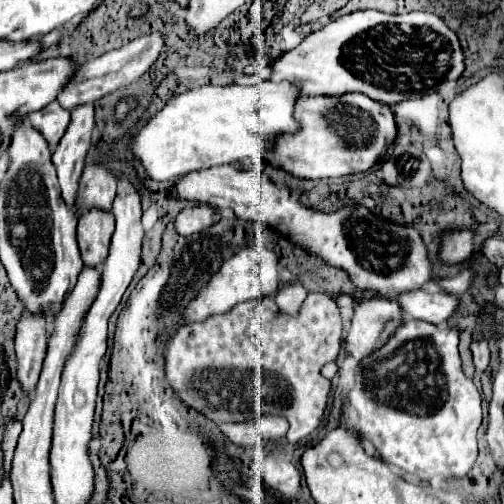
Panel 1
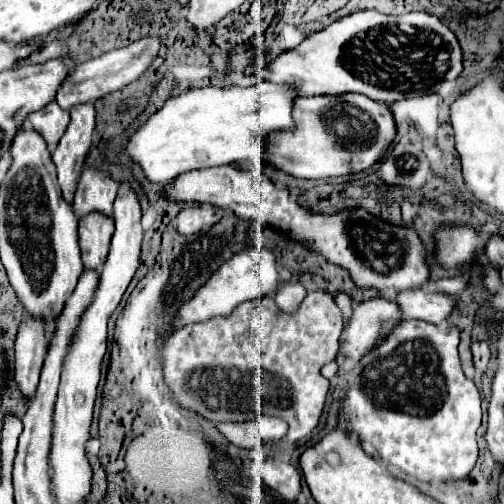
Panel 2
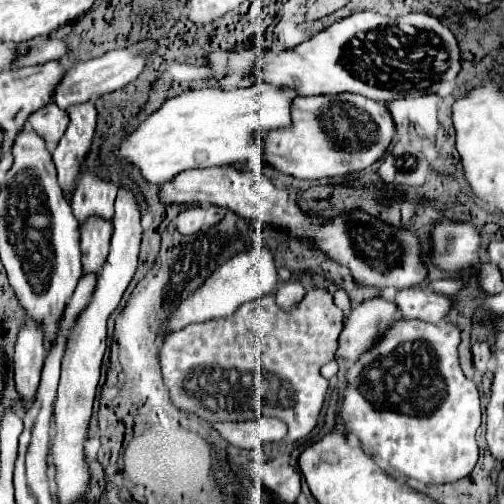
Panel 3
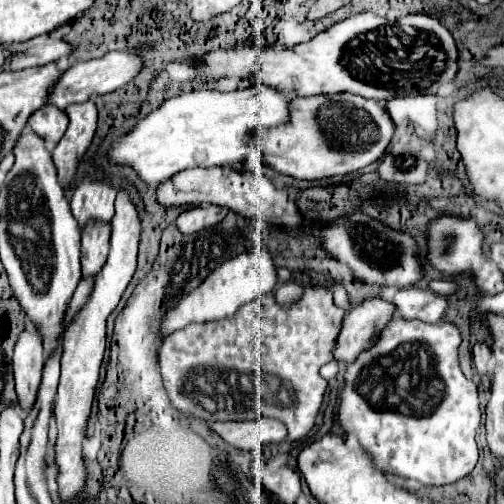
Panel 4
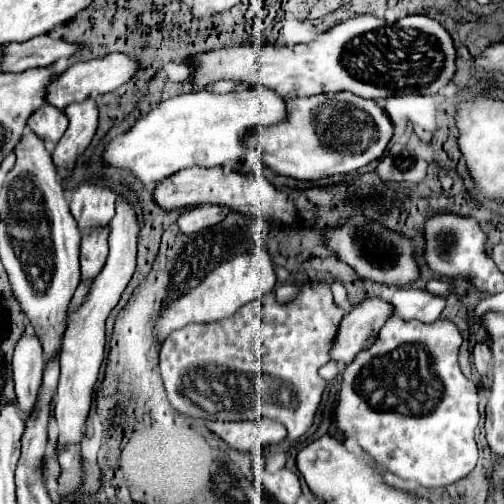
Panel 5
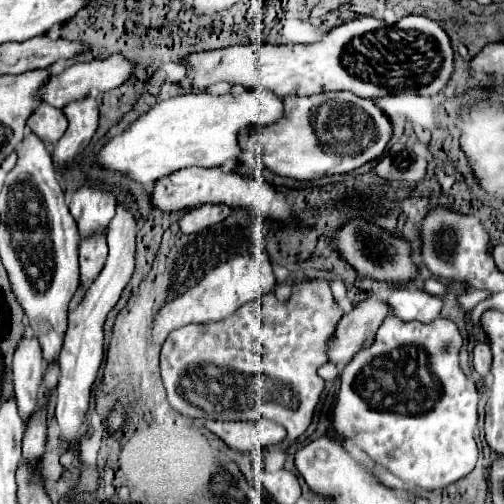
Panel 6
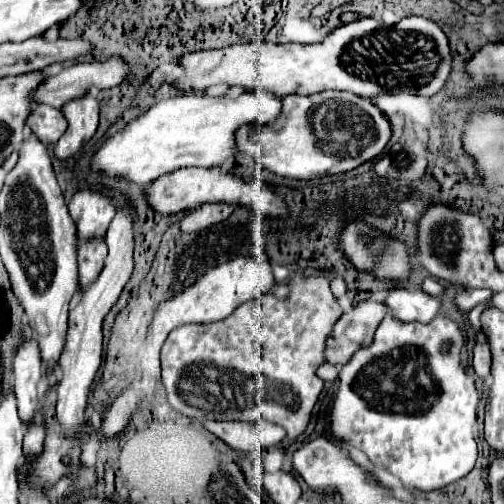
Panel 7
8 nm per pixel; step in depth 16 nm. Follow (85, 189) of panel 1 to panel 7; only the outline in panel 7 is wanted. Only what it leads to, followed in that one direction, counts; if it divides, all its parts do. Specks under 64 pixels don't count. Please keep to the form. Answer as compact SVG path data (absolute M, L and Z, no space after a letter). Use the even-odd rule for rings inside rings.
M92 190L76 192L68 204L68 210L76 224L78 246L92 238L106 236L112 216L116 214L110 198Z

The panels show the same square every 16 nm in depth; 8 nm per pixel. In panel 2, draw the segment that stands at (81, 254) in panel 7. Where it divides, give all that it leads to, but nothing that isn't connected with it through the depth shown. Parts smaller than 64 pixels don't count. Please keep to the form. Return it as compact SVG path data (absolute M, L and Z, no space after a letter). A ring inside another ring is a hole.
M90 214L84 220L80 220L80 250L82 250L82 264L84 270L92 268L98 270L106 256L110 246L110 236L114 232L112 218Z

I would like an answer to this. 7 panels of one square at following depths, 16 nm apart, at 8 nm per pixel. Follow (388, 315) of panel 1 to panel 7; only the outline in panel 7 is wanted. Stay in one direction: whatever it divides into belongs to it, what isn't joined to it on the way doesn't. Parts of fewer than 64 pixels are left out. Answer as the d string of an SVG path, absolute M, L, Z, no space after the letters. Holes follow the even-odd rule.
M364 300L364 302L358 302L356 306L352 306L350 310L346 310L340 320L334 324L332 332L328 334L328 342L326 342L326 350L324 350L324 358L328 364L334 364L334 366L344 366L352 354L364 346L368 346L372 342L372 338L368 338L368 330L376 330L376 324L380 324L380 320L384 318L386 314L386 308L384 304L376 302L376 300Z

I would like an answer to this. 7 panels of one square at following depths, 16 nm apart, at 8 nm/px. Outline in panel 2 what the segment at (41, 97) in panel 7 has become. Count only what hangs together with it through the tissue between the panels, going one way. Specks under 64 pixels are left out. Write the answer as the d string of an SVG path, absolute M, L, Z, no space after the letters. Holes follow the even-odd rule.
M142 38L138 42L132 42L126 48L120 48L120 50L114 50L114 52L110 50L110 52L102 54L100 58L76 64L68 72L68 76L64 80L64 86L60 86L60 92L56 92L56 100L54 102L58 102L60 108L66 110L66 108L72 108L76 104L92 102L96 98L102 98L104 94L110 94L114 90L124 88L126 84L134 82L148 68L148 64L156 56L158 48L160 48L160 40L158 38Z

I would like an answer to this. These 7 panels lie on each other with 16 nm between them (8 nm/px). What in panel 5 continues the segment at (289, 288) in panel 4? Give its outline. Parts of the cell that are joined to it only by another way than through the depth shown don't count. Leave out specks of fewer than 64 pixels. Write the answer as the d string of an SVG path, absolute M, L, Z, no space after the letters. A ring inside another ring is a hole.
M282 282L282 284L278 284L278 286L274 288L274 294L276 294L276 298L278 298L280 302L288 302L288 300L296 294L296 286L290 284L290 282Z

